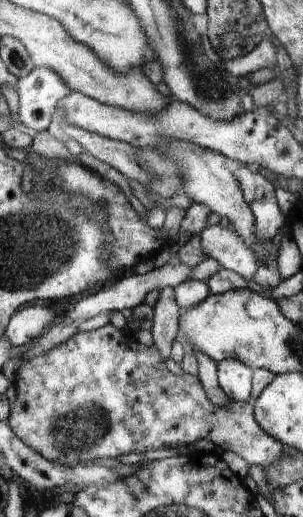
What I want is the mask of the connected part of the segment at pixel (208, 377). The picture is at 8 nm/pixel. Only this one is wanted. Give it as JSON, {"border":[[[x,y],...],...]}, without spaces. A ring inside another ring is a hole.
{"border":[[[188,346],[192,349],[194,356],[196,356],[196,360],[198,361],[198,378],[202,383],[204,390],[210,396],[210,399],[216,406],[225,407],[226,405],[230,405],[231,400],[228,400],[228,396],[224,394],[223,387],[219,385],[219,369],[218,363],[215,359],[210,358],[206,353],[203,353],[201,350],[194,349],[192,346]]]}

